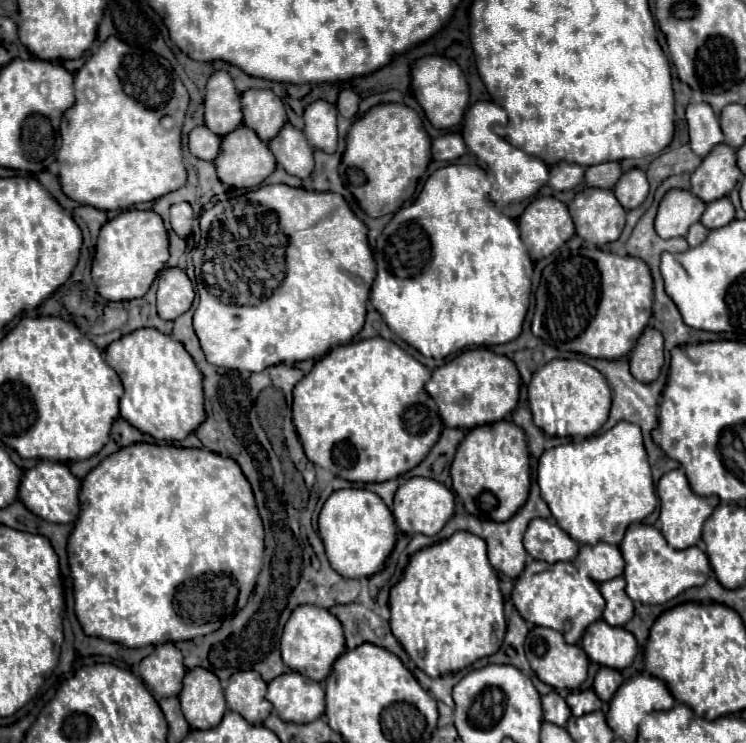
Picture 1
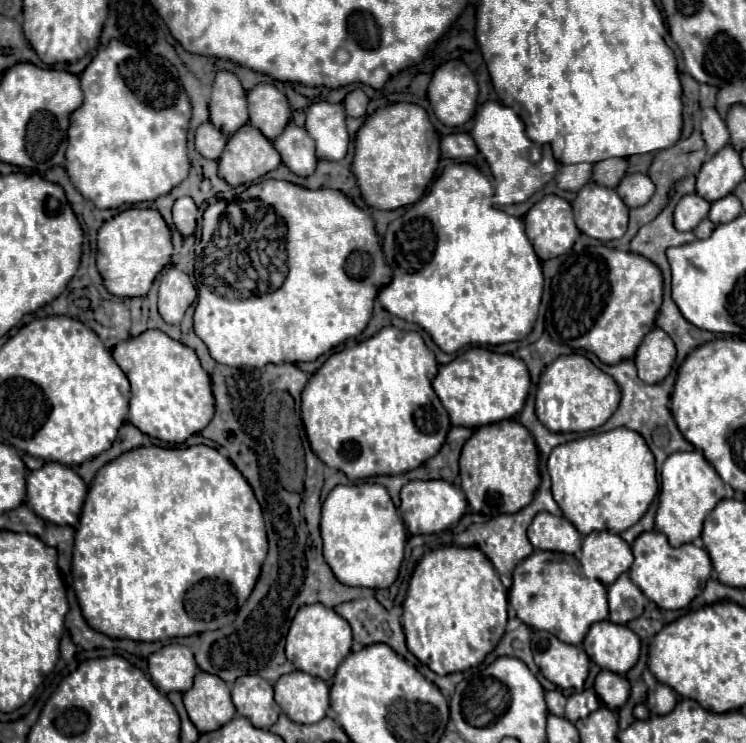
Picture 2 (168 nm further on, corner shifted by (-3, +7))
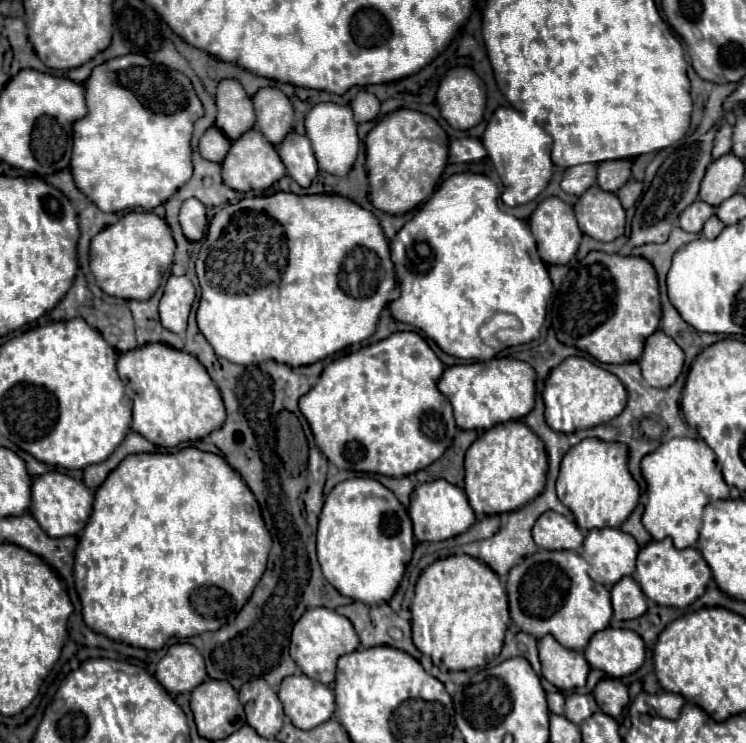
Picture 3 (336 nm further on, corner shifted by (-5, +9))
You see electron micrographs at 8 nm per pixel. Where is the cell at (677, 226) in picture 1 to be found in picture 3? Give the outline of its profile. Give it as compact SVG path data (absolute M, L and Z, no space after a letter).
M696 200L694 204L690 204L682 214L680 214L680 226L686 232L694 232L700 234L702 224L714 214L714 208L702 200Z

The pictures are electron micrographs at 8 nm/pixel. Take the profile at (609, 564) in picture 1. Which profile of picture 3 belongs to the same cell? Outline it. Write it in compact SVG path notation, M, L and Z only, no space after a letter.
M620 528L590 530L582 546L582 558L590 564L590 576L608 588L634 572L636 554L636 540Z

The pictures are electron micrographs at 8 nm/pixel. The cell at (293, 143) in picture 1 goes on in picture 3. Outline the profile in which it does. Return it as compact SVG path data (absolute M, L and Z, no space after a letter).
M292 130L276 148L286 166L288 176L292 176L300 186L308 188L318 174L318 164L310 148L310 140L304 134Z

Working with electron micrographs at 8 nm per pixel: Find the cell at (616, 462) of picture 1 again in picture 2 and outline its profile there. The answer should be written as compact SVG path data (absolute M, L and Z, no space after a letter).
M628 428L588 434L578 440L556 446L548 460L548 474L552 478L552 494L556 504L560 506L564 518L568 518L582 536L594 530L610 530L614 534L622 534L626 528L634 526L646 514L650 502L658 492L654 456L646 446L644 438Z

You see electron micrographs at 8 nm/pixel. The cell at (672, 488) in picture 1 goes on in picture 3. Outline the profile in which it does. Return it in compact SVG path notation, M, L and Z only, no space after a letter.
M674 438L662 444L658 452L642 460L642 474L648 482L648 502L644 508L642 522L654 540L670 536L676 548L690 548L698 540L702 510L710 500L730 496L730 488L722 478L720 466L714 452L704 440Z

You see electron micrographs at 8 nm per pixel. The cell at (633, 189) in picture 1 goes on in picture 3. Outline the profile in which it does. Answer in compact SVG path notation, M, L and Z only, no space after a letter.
M628 180L628 182L618 190L618 198L622 200L622 206L624 206L624 208L634 206L634 202L640 198L640 194L642 194L642 182L638 182L638 180Z

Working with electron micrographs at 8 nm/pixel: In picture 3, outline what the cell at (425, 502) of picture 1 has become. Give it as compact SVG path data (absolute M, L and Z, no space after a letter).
M446 480L418 484L410 494L408 514L414 524L414 536L418 542L440 542L466 532L474 524L474 510L470 508L464 490Z

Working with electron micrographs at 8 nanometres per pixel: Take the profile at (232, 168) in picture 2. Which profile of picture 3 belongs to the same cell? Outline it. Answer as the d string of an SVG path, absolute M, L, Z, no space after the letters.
M256 130L244 132L238 140L232 142L230 152L226 154L222 162L222 180L226 186L238 192L248 192L248 190L266 190L270 188L276 180L280 180L286 174L286 168L276 152L276 148L264 140L264 136Z

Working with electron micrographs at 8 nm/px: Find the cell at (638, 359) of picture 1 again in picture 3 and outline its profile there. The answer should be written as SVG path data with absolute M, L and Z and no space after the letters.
M656 330L652 336L648 336L638 364L650 386L668 388L682 372L684 352L670 336Z

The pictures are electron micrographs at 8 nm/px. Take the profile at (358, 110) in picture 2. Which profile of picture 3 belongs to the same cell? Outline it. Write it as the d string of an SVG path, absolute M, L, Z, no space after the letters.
M360 90L350 106L352 106L356 122L374 120L378 116L378 112L380 112L380 100L374 94L366 92L366 90Z

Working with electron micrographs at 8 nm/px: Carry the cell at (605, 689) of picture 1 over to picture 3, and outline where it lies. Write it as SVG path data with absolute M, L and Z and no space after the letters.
M602 678L594 688L594 698L598 706L602 708L602 712L614 718L618 718L622 710L630 704L628 688L620 680L614 680L614 678Z

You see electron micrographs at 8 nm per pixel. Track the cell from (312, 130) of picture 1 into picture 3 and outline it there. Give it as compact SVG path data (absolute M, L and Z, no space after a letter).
M320 102L306 114L306 136L312 142L320 170L344 176L356 162L360 140L356 134L356 122L352 118L350 106L340 106L334 102Z

